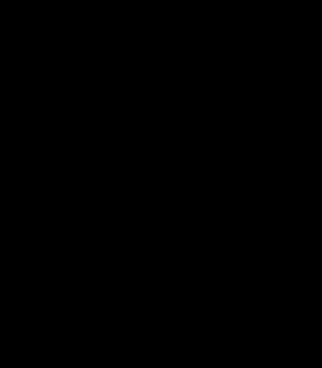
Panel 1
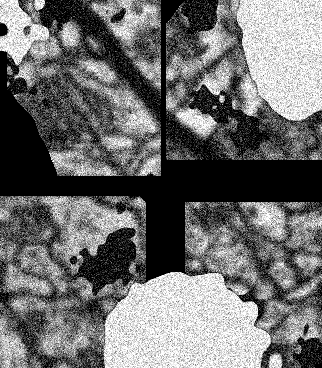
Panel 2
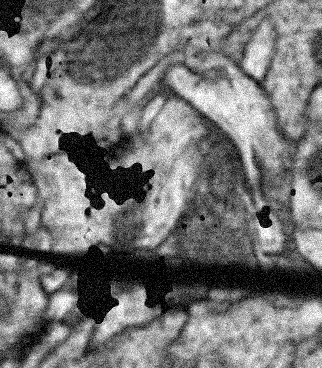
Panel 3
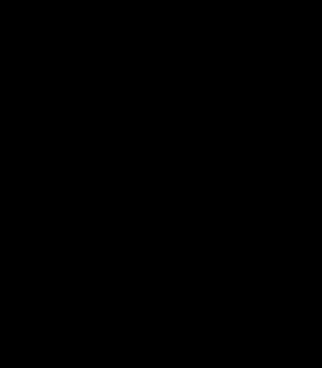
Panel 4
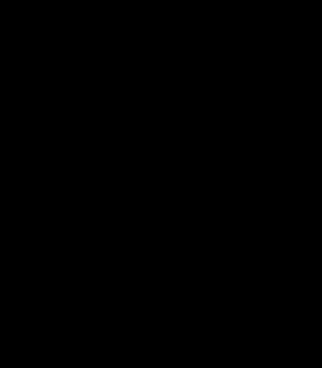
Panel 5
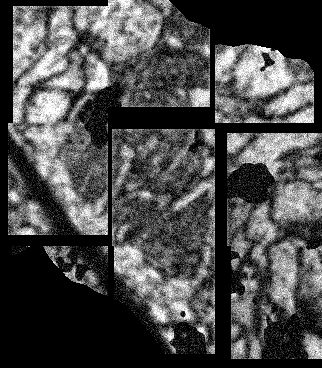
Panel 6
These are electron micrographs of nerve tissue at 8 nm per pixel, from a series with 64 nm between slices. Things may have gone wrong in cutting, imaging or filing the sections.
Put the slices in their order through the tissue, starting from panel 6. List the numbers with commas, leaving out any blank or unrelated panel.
6, 3, 2

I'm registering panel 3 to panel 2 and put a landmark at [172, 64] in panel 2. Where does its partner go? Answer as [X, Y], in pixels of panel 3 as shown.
[320, 134]

